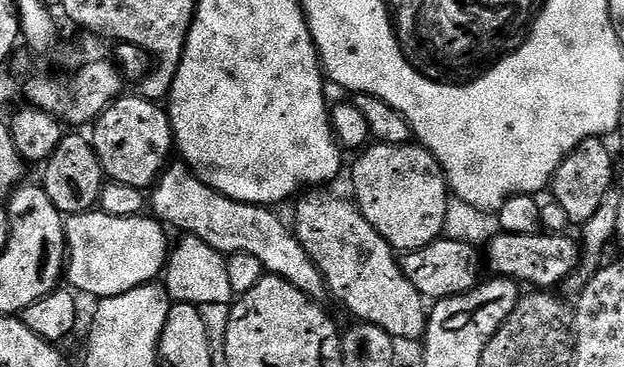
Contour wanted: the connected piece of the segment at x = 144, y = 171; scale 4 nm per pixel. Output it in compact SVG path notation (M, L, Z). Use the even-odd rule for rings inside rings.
M123 94L110 104L110 108L92 124L94 152L107 180L129 187L149 188L166 170L175 150L170 116L154 103Z

